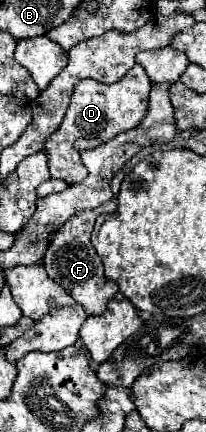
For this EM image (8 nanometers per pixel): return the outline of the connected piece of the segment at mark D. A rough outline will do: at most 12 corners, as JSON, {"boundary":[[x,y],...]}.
{"boundary":[[137,64],[115,84],[81,80],[45,142],[51,176],[81,182],[79,138],[107,142],[147,114]]}

